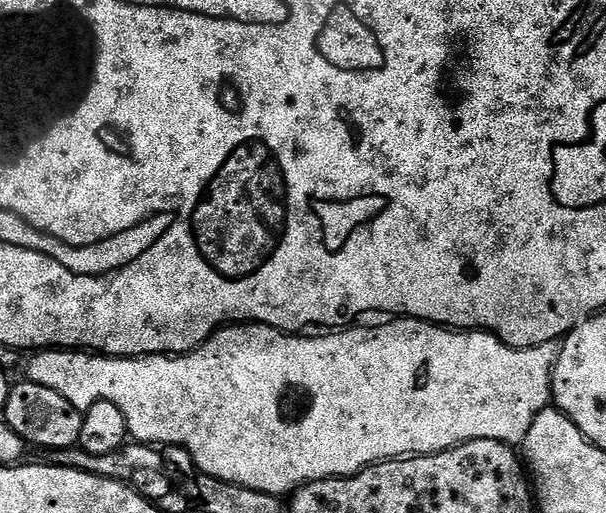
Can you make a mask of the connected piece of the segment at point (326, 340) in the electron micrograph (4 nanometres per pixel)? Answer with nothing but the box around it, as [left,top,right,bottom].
[26,317,560,497]

